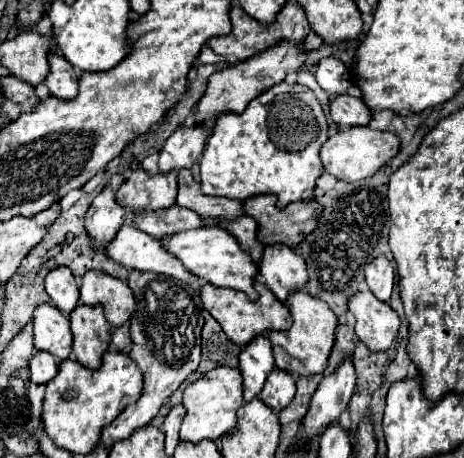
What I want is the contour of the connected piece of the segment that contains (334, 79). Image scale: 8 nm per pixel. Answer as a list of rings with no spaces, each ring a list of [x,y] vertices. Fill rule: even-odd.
[[[327,56],[327,58],[319,60],[315,78],[317,78],[319,86],[325,92],[329,92],[331,96],[345,94],[347,88],[353,86],[353,78],[351,78],[349,68],[335,56]]]

